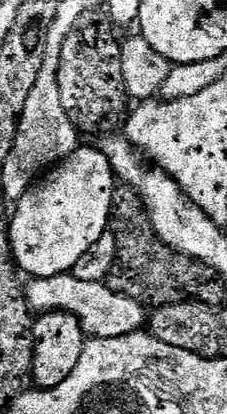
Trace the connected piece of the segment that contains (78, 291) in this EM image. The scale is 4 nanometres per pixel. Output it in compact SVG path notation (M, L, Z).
M71 273L38 277L26 285L28 306L37 314L73 313L89 338L118 339L122 335L141 332L146 325L146 309L134 299L126 299L105 282L85 283Z

